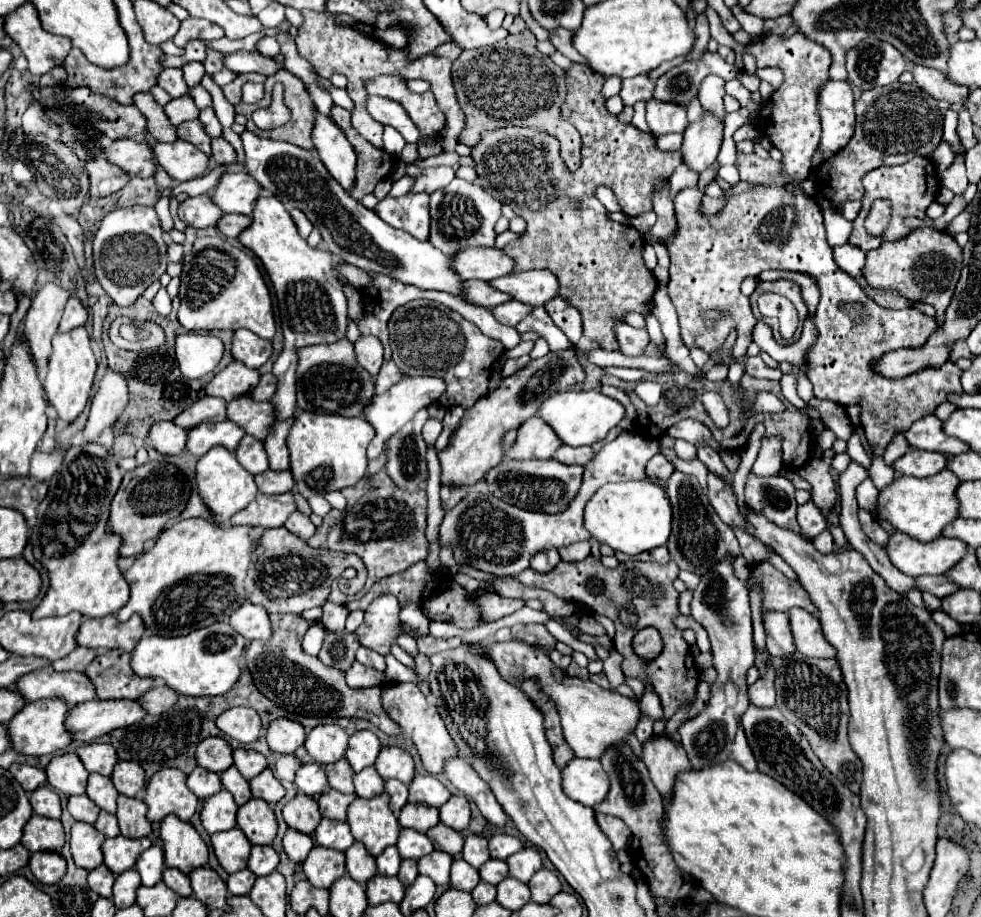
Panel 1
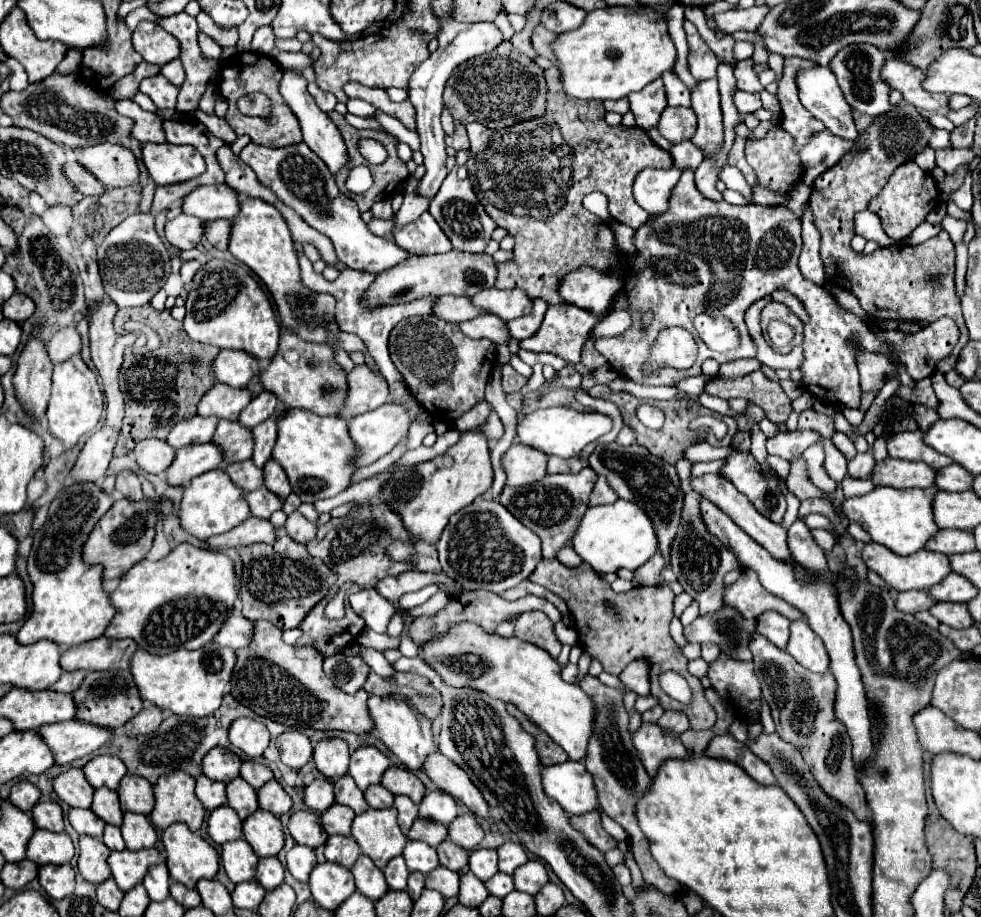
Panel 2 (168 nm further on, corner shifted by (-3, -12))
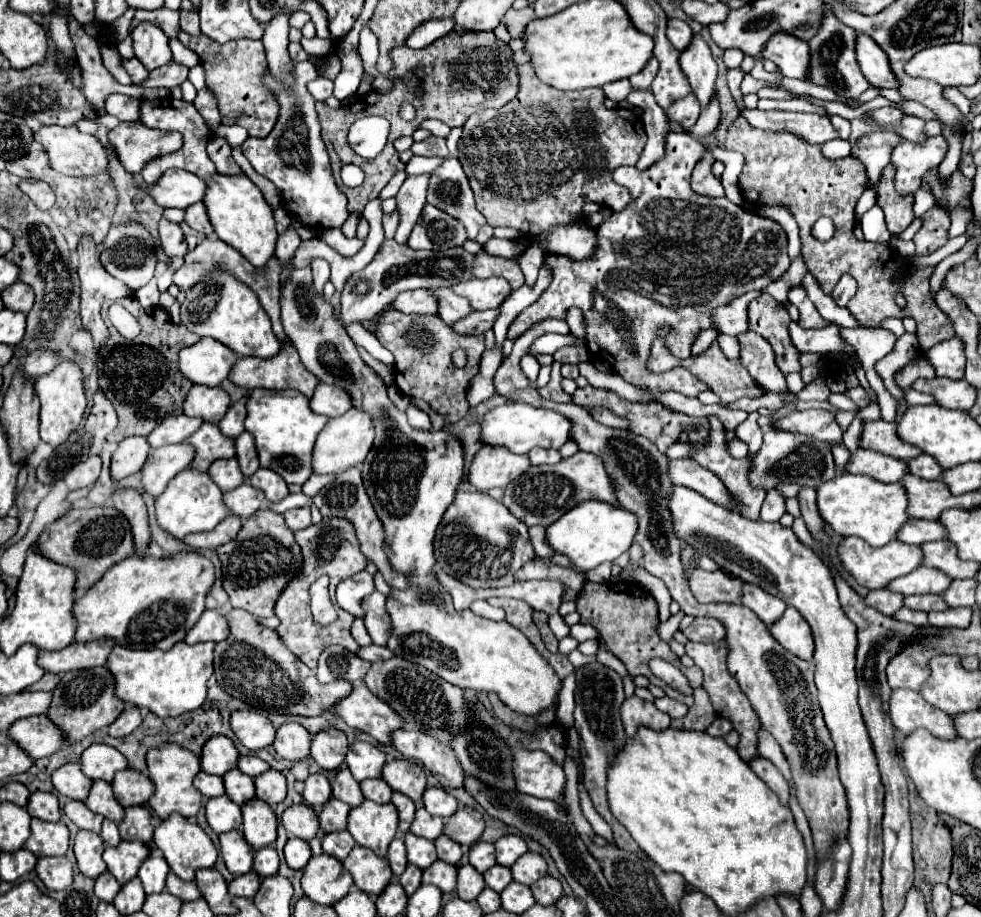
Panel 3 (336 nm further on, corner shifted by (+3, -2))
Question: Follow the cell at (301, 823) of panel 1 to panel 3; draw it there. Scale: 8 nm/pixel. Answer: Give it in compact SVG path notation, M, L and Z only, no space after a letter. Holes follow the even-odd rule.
M306 804L286 808L282 822L284 822L284 828L288 830L288 834L302 838L302 840L312 840L320 828L316 812Z

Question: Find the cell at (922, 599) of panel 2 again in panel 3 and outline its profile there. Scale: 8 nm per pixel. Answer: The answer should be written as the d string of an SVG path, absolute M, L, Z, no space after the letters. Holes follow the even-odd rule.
M870 590L868 596L864 598L864 602L872 608L876 608L878 612L886 614L886 616L892 616L898 608L902 608L902 600L904 596L902 594L894 594L890 590Z

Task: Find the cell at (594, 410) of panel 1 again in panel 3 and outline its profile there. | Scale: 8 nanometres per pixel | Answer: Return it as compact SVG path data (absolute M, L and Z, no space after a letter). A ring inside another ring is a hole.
M508 402L486 412L480 424L480 440L486 446L508 448L514 454L528 454L534 446L542 448L560 448L570 438L570 420L558 412L546 408L534 408L524 402Z

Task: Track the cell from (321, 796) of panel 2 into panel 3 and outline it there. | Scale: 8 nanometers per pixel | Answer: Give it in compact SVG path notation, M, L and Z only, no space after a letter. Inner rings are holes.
M312 774L306 780L302 796L312 808L322 808L332 798L332 786L324 774Z

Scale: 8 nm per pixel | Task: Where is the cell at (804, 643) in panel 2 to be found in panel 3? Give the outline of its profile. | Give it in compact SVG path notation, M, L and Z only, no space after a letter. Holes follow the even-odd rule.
M786 608L784 614L770 626L770 634L776 642L780 642L790 654L812 660L814 654L814 640L810 634L810 626L806 626L806 620L798 614L798 610Z

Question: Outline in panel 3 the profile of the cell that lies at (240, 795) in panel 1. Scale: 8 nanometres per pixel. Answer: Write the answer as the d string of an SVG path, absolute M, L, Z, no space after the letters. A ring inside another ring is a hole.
M238 768L224 774L224 786L226 794L238 804L246 804L250 798L254 798L254 780L246 774L242 774Z

